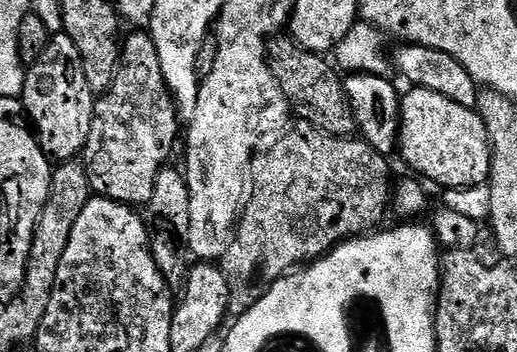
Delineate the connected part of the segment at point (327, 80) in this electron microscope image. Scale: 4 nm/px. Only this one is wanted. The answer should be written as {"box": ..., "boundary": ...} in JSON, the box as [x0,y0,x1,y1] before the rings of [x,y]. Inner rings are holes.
{"box":[265,33,357,137],"boundary":[[[288,33],[274,34],[265,45],[272,74],[279,82],[284,95],[287,96],[294,113],[303,117],[306,123],[329,135],[350,137],[357,130],[357,121],[351,112],[347,98],[344,79],[340,71],[326,57],[303,49],[293,41]]]}

